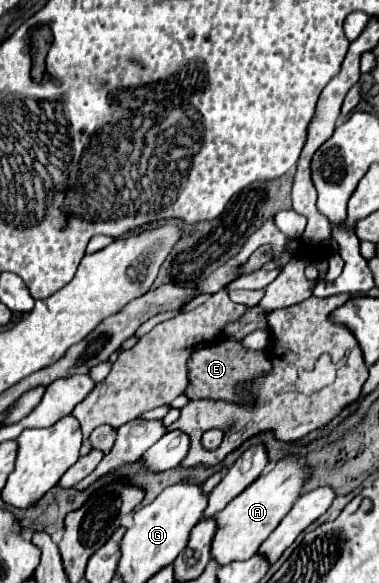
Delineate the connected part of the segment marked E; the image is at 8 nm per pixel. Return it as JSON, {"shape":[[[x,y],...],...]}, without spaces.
{"shape":[[[228,339],[210,347],[204,347],[196,351],[190,357],[188,363],[190,369],[190,385],[186,389],[186,395],[190,399],[226,399],[226,401],[236,401],[234,387],[238,383],[248,383],[252,377],[266,373],[270,369],[270,359],[266,357],[264,351],[250,351],[244,349],[238,341]]]}

